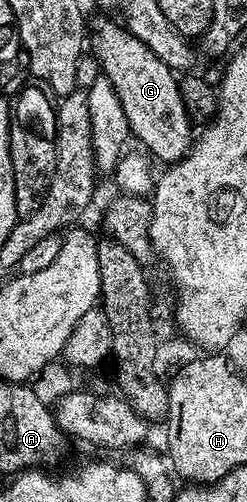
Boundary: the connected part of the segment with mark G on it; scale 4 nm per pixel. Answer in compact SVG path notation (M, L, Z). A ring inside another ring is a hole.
M107 16L99 17L103 18L89 26L89 50L99 61L102 77L113 84L121 108L125 108L131 138L139 141L152 159L160 158L163 164L180 162L191 149L193 123L187 114L187 105L181 100L176 71L161 64L161 60L157 60L137 36L130 34L126 26L118 21L110 22Z

